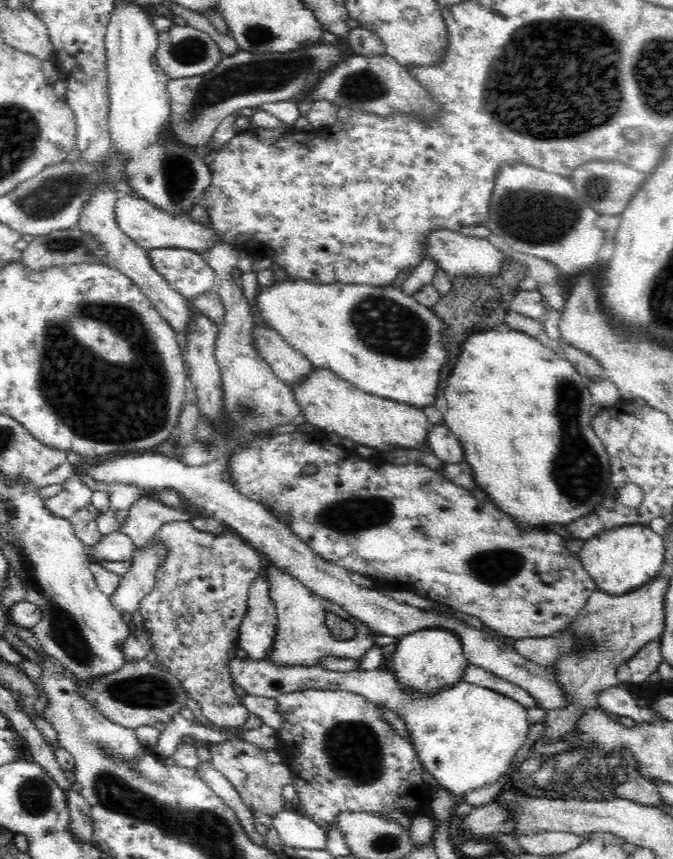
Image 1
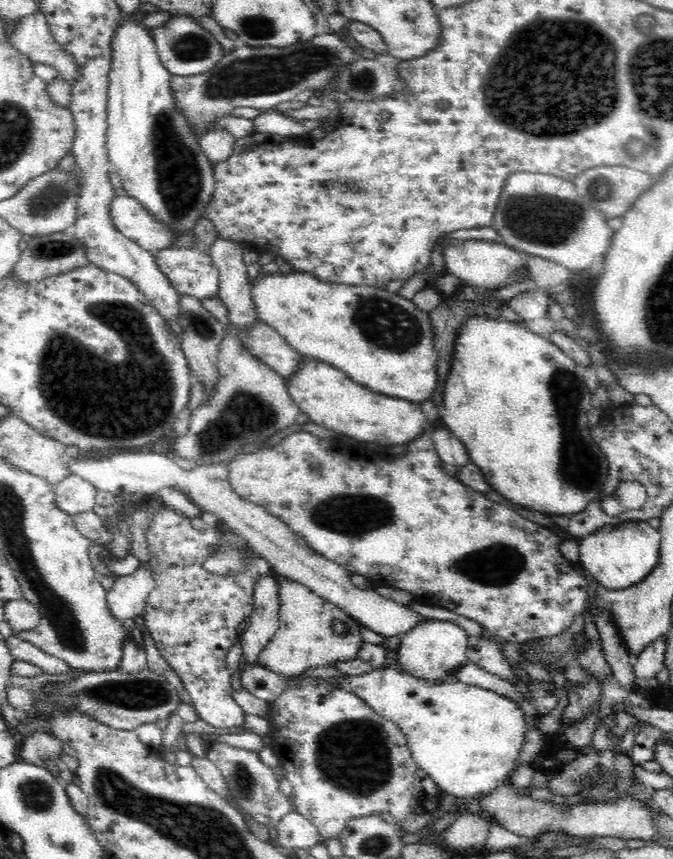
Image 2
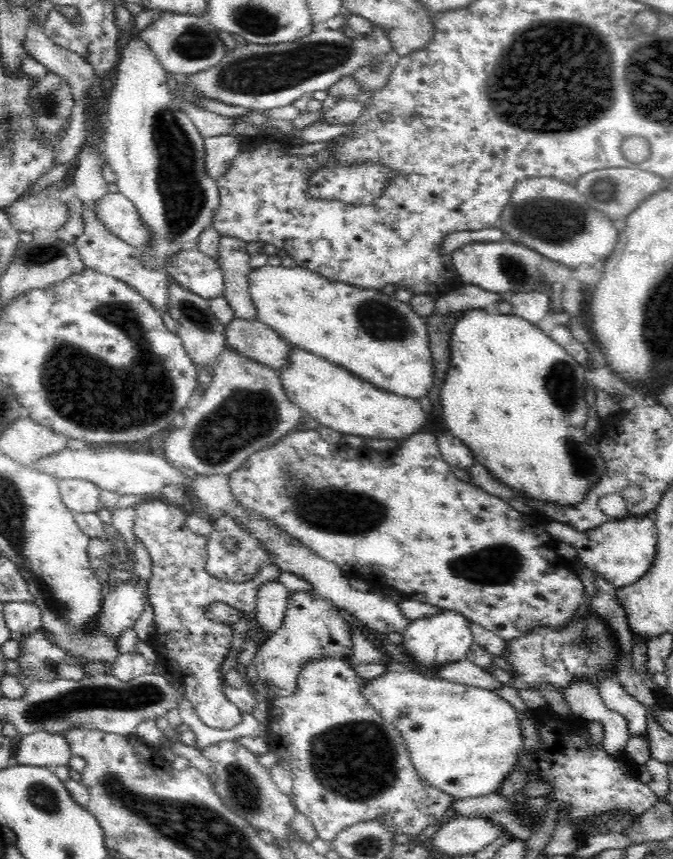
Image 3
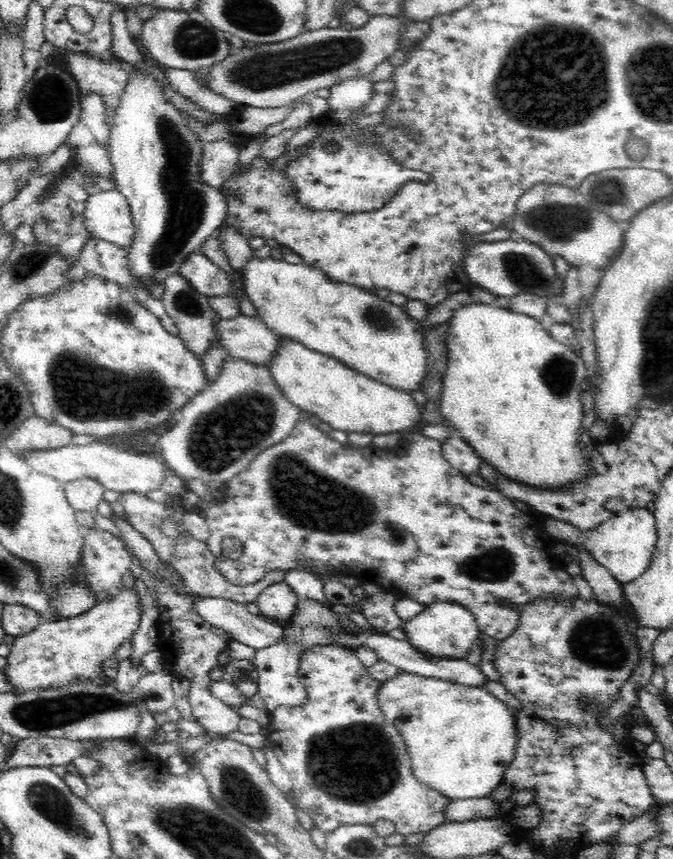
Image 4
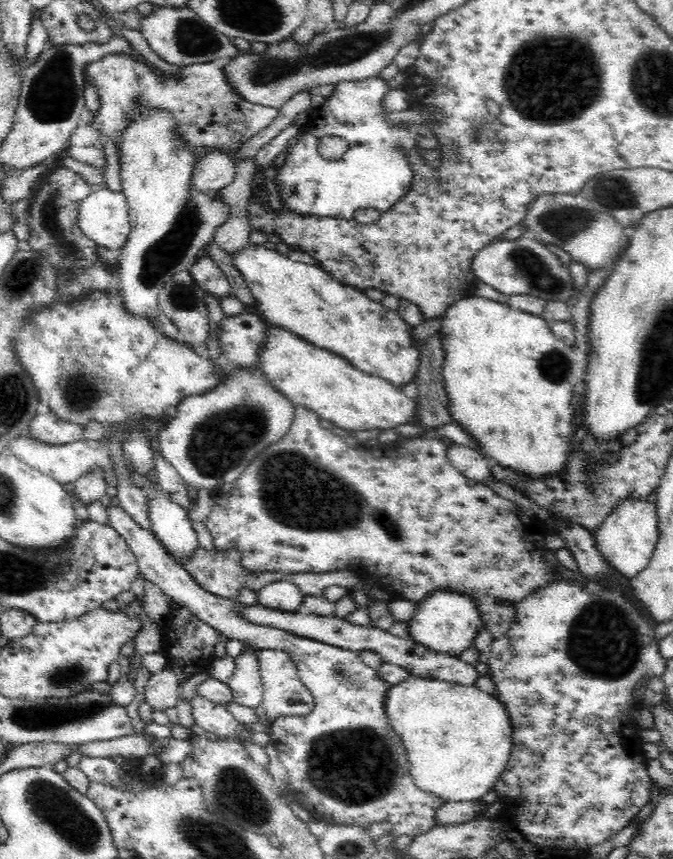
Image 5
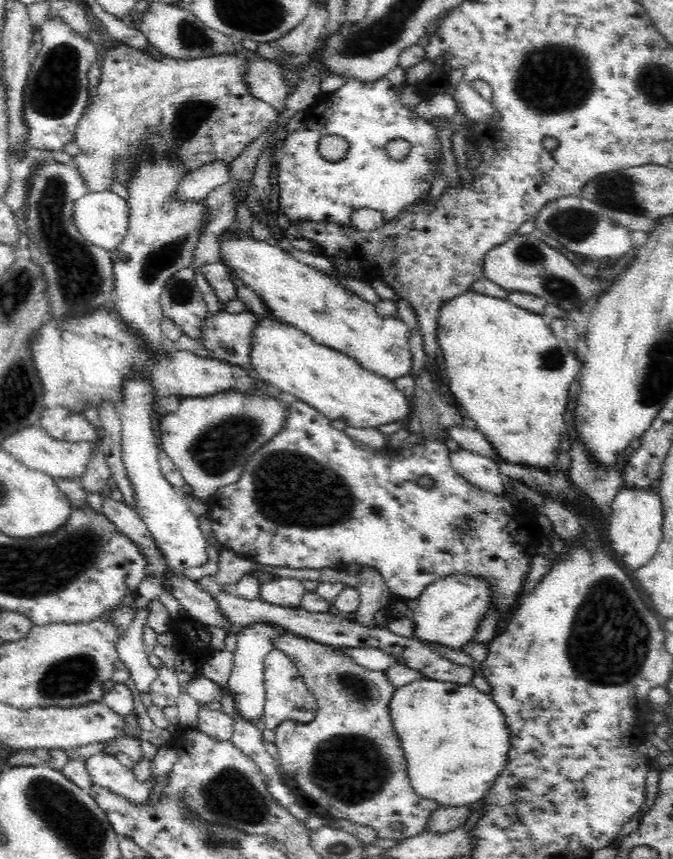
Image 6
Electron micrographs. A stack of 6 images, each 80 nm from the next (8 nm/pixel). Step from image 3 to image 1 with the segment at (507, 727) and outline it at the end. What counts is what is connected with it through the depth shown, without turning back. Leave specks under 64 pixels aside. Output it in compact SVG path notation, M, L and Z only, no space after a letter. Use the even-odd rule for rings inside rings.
M265 658L228 660L232 682L248 695L277 698L287 692L346 690L367 698L372 704L389 708L404 720L409 740L422 766L434 776L438 785L452 794L466 794L490 786L512 766L516 752L530 732L527 707L496 690L458 681L435 693L414 693L406 689L390 667L374 670L356 669L337 672L321 666L278 666Z

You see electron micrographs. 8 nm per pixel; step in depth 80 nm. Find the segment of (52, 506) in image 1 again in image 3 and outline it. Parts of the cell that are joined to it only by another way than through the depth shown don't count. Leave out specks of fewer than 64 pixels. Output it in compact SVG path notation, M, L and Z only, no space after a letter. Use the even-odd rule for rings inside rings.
M58 479L60 495L64 505L75 512L97 512L100 505L100 492L93 482L84 479Z

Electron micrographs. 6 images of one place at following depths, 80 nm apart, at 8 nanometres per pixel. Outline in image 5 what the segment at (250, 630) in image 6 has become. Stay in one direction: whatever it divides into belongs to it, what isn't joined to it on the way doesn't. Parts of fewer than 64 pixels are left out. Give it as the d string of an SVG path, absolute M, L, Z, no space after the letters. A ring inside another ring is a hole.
M246 643L244 648L235 658L236 666L227 685L231 688L233 702L256 710L262 702L262 679L260 679L260 665L258 665L260 649Z

